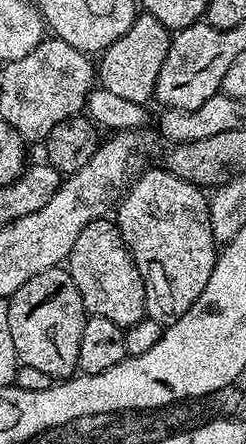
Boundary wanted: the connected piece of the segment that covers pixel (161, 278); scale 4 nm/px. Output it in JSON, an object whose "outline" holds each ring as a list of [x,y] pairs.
{"outline":[[[159,170],[146,172],[127,188],[115,208],[114,222],[144,282],[145,316],[167,325],[178,321],[202,297],[202,289],[214,273],[218,244],[210,225],[209,196],[190,181]]]}

